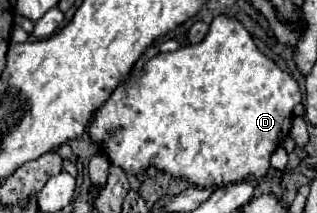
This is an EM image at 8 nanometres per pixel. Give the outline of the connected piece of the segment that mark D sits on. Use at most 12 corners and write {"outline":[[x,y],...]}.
{"outline":[[241,22],[157,54],[95,112],[127,174],[267,176],[301,90]]}

